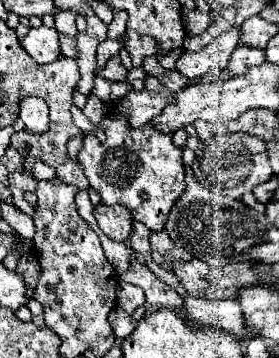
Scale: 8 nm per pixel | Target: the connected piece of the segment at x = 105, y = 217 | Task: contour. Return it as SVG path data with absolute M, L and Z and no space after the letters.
M99 204L95 206L93 216L97 218L97 224L105 236L109 236L115 242L129 242L133 232L133 218L129 210L125 210L125 206Z

